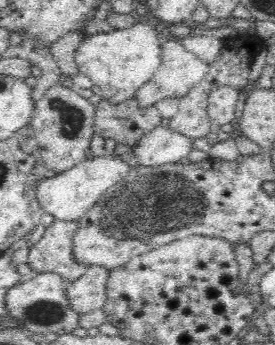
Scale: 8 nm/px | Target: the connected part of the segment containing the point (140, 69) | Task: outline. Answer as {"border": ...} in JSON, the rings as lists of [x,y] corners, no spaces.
{"border":[[[136,23],[128,28],[88,36],[81,41],[75,54],[79,74],[89,77],[94,87],[98,87],[114,104],[134,97],[137,89],[148,83],[160,69],[162,61],[158,33],[159,29],[152,25]]]}

